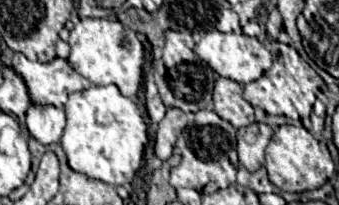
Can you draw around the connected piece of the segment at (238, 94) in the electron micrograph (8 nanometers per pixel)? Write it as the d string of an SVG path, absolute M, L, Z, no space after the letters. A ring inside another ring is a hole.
M219 78L215 82L213 102L215 102L215 112L223 120L231 122L235 128L243 128L255 122L253 106L243 98L243 86L229 78Z

